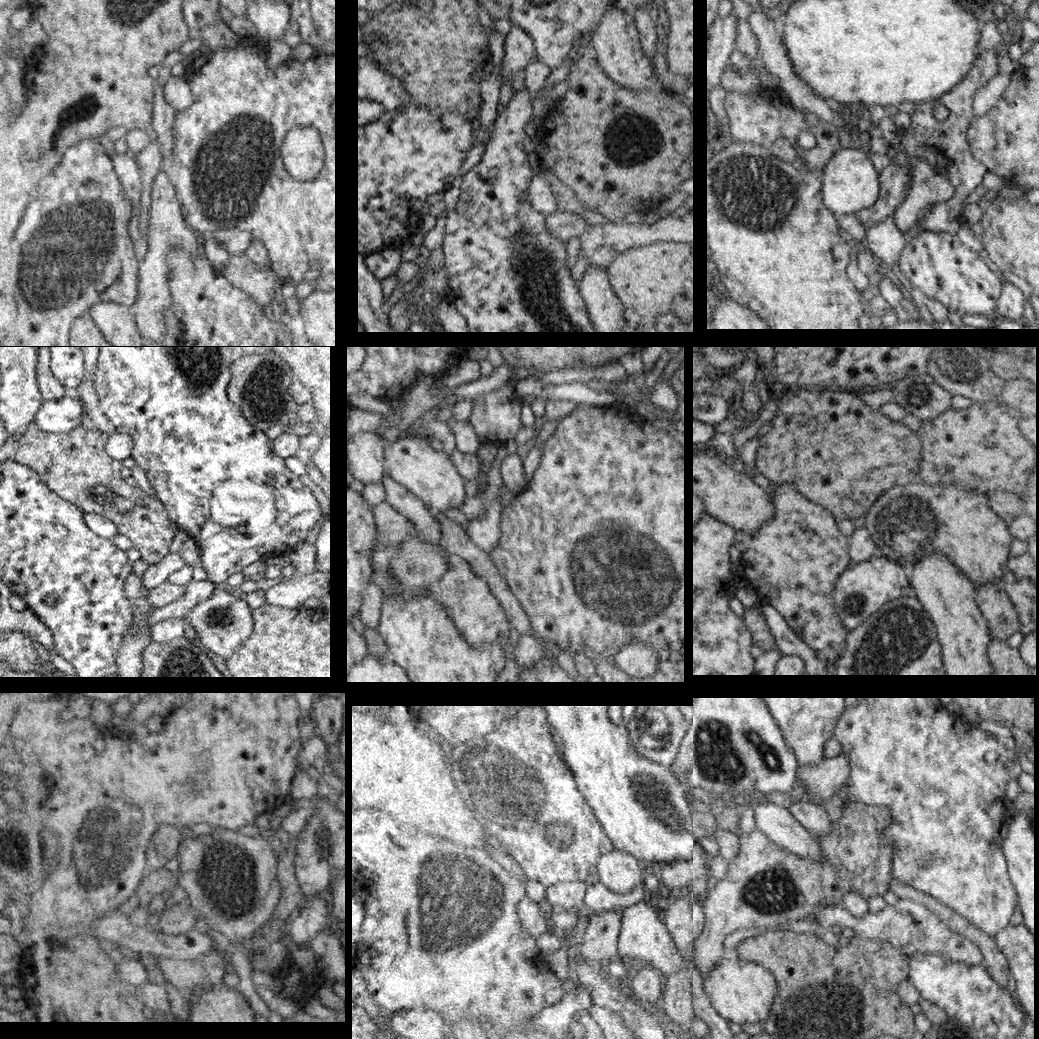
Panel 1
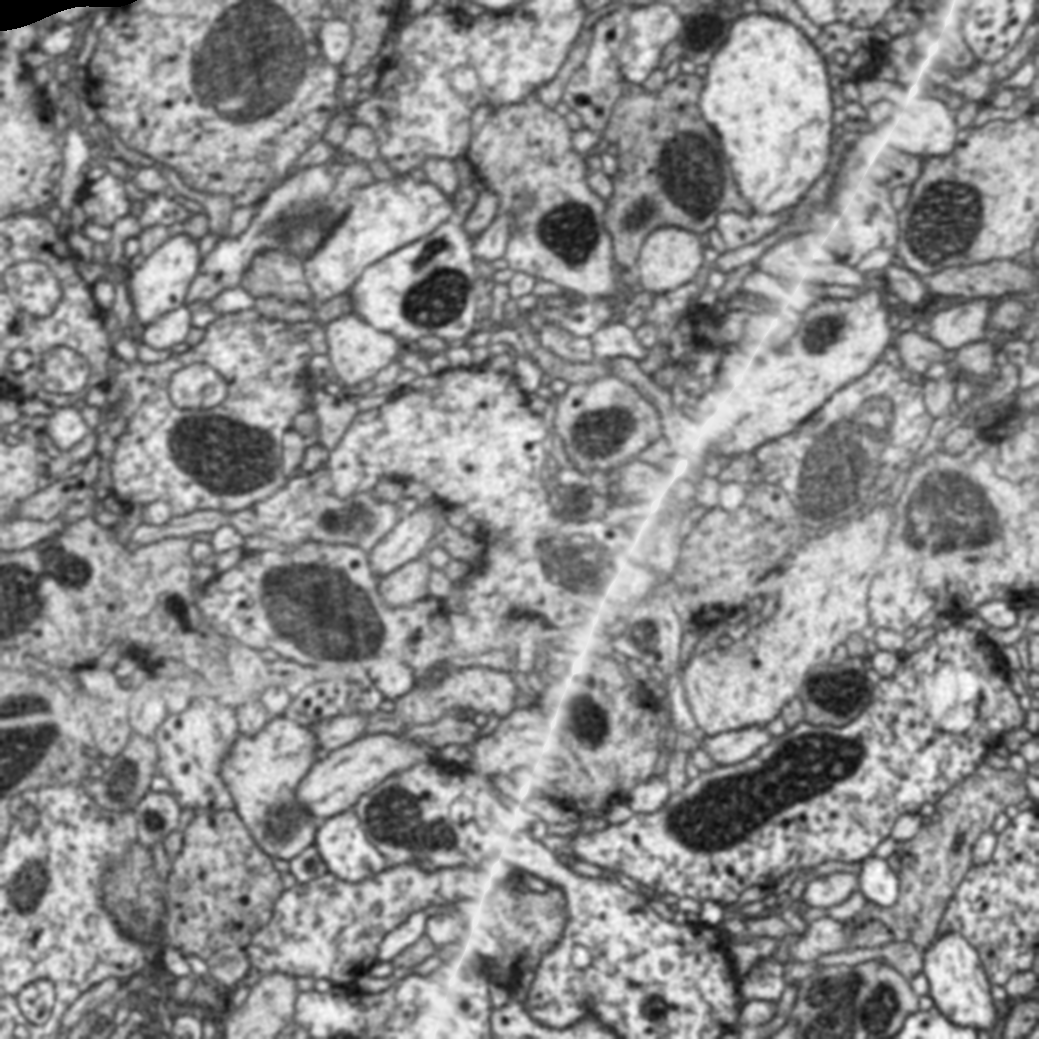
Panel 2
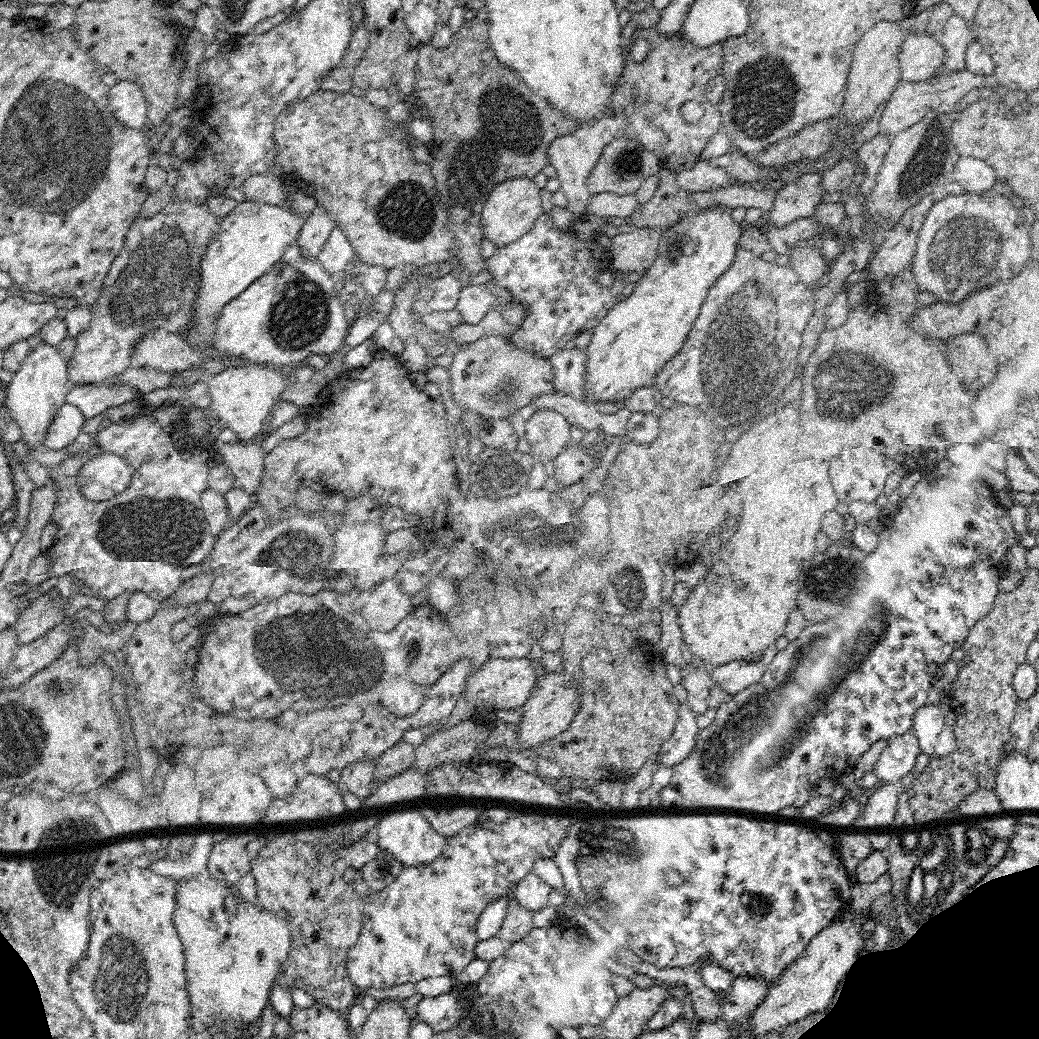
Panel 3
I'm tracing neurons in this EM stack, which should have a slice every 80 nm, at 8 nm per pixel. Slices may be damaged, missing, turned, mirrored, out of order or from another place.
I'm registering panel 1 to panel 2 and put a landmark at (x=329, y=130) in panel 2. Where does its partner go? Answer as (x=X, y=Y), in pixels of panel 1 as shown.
(x=546, y=646)

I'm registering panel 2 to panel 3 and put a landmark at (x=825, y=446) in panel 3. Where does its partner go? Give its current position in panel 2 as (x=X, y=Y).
(x=900, y=569)

